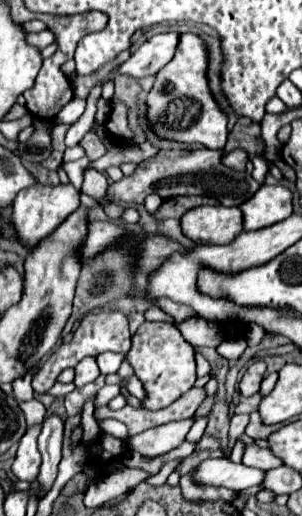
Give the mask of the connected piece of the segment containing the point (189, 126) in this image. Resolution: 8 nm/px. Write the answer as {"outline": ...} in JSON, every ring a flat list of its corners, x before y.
{"outline":[[183,33,175,57,157,73,155,87,149,91,149,123,163,139,181,143,201,143,207,149,223,149,227,143,227,115,215,101,207,79,207,43,195,33]]}

